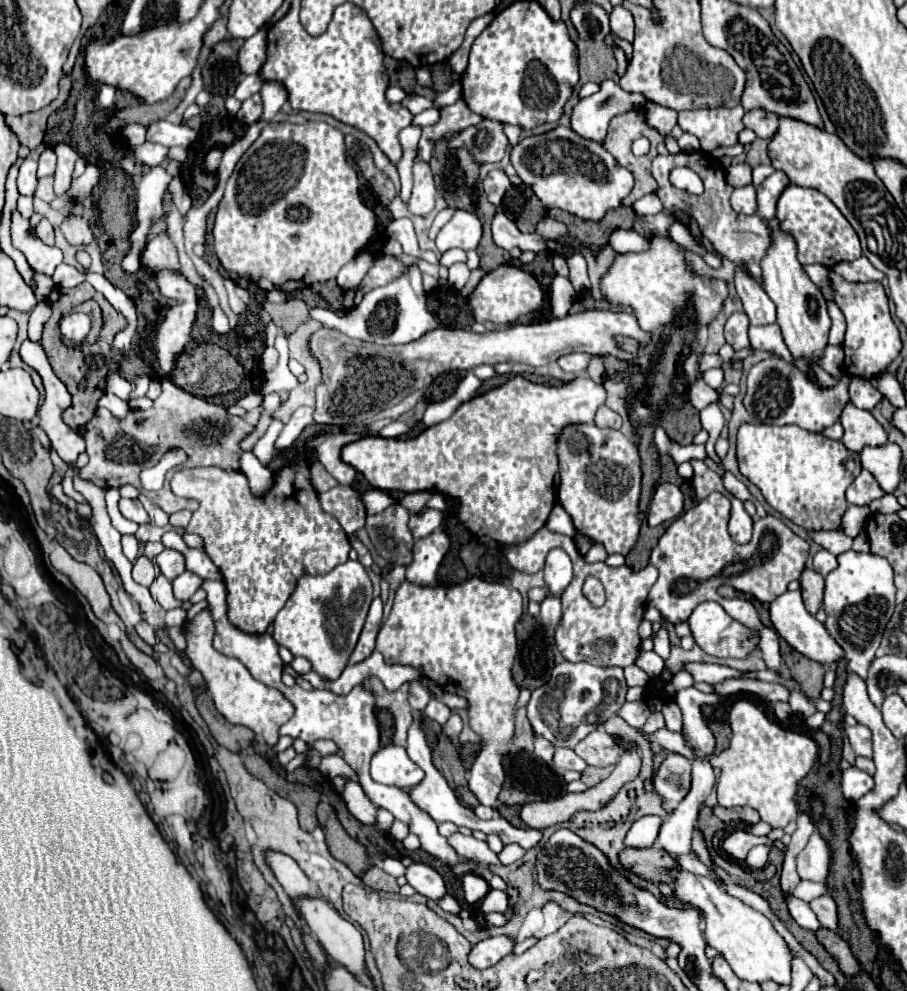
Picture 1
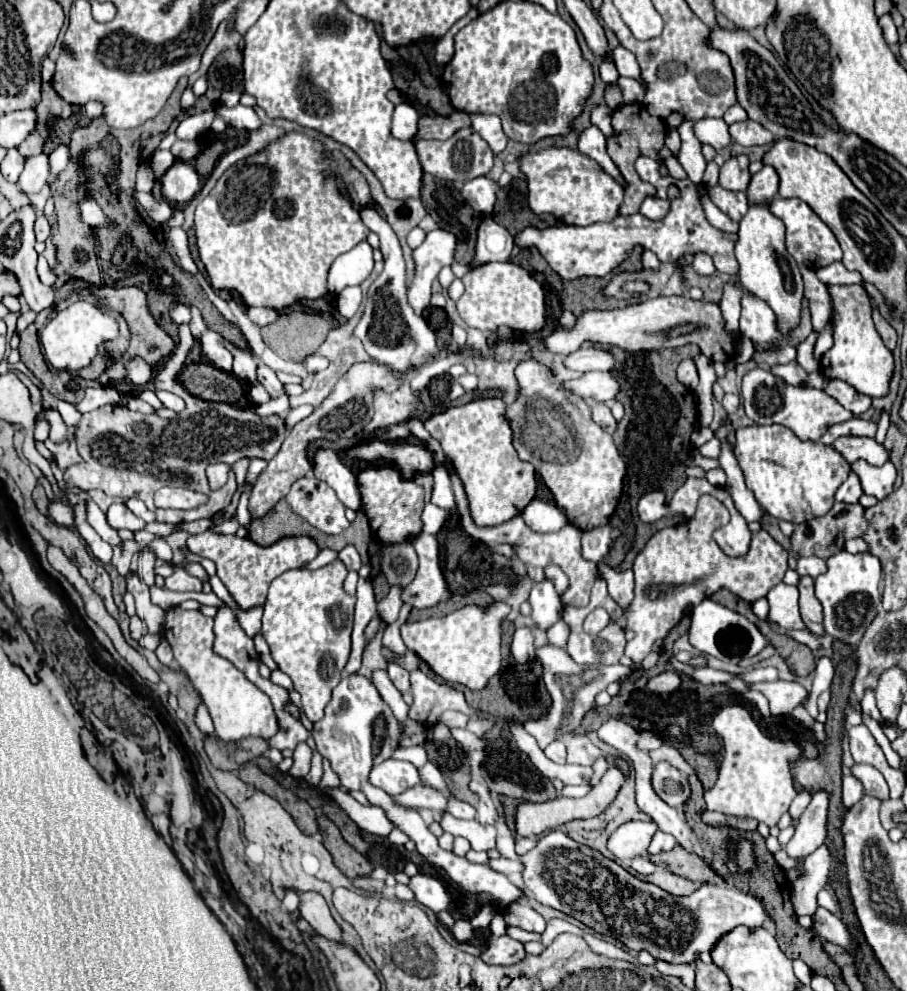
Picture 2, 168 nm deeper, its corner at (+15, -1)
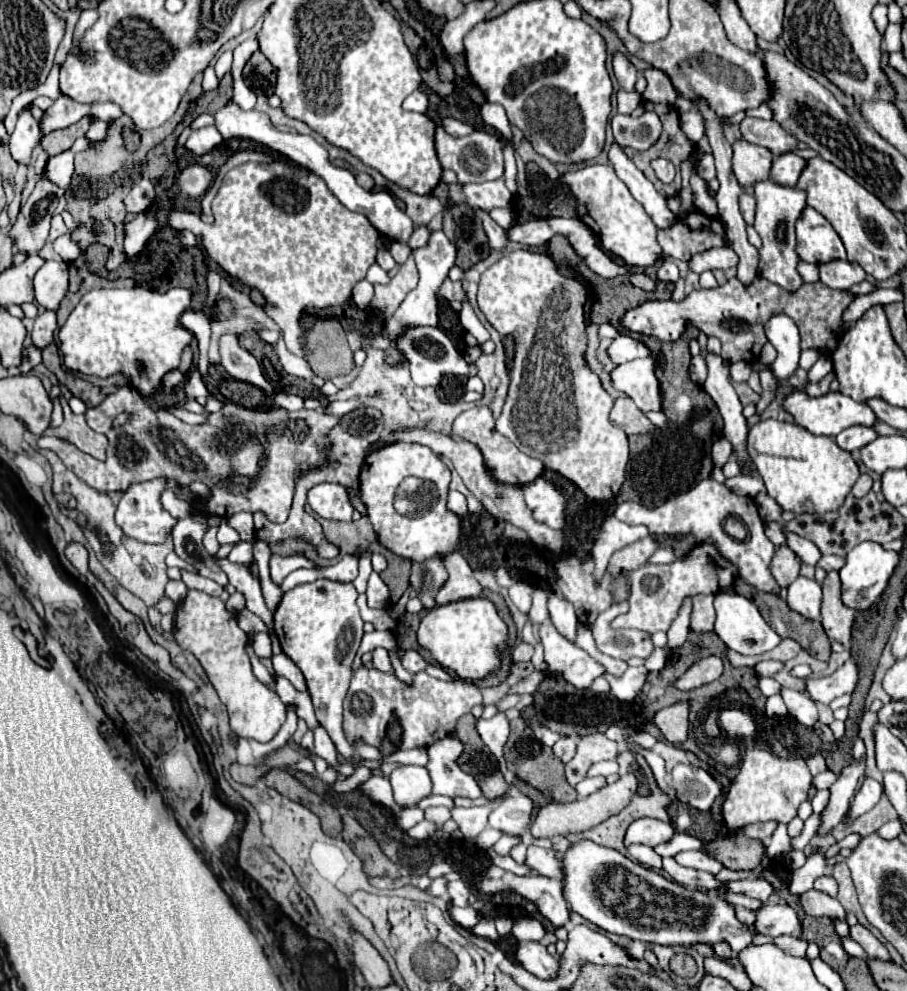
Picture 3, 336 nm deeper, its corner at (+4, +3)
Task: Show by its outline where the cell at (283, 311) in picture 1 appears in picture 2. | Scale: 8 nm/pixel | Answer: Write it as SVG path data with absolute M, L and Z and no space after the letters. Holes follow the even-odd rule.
M287 312L261 328L261 336L281 358L303 362L325 340L329 322L321 314Z

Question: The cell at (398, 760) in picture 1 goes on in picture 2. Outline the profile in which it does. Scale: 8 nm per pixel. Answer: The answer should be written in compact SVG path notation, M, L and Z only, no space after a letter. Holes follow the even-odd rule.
M387 758L381 764L375 764L369 772L369 782L391 796L405 792L407 788L419 782L417 768L411 762Z

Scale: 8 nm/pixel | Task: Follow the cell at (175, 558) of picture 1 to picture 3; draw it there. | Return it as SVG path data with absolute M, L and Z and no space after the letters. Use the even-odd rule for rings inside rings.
M170 580L170 582L166 584L166 596L168 596L174 604L180 604L180 602L186 598L186 594L188 594L188 588L186 588L186 584L184 584L182 580L178 580L178 582Z

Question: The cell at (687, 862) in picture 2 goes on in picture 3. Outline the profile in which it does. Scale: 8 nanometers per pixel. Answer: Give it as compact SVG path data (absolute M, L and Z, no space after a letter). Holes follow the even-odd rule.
M744 834L734 838L716 838L708 842L708 852L716 854L716 858L720 858L720 862L730 870L754 870L766 856L764 844Z

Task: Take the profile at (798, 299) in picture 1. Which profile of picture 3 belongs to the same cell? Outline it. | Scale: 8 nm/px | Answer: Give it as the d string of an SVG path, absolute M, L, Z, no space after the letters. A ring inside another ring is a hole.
M760 180L754 184L754 198L758 202L756 208L756 222L754 228L762 238L762 248L760 248L760 266L758 274L768 278L770 282L784 286L786 290L798 290L802 286L802 278L796 272L796 264L800 262L796 254L796 236L794 236L794 224L800 218L802 210L806 208L806 192L792 188L792 186L782 186L772 180Z

